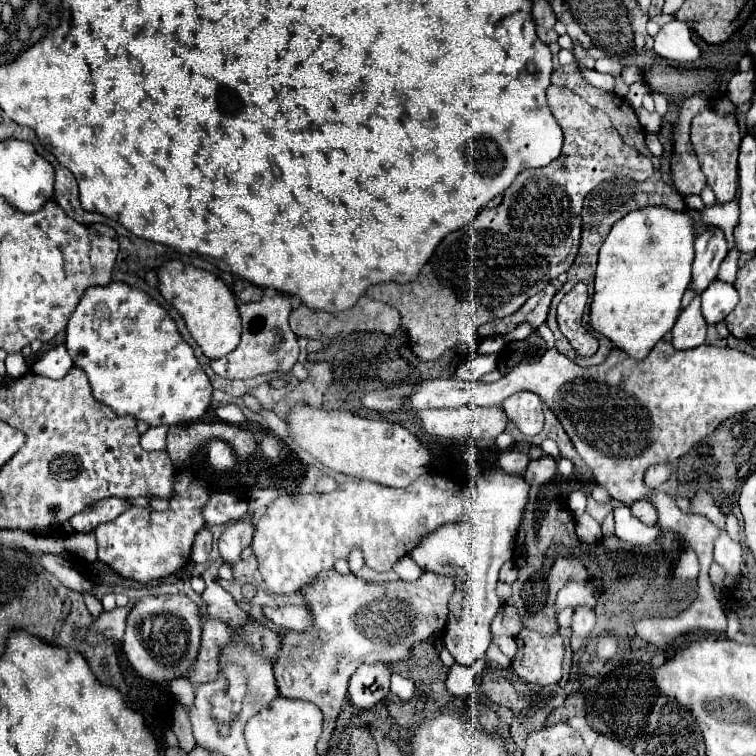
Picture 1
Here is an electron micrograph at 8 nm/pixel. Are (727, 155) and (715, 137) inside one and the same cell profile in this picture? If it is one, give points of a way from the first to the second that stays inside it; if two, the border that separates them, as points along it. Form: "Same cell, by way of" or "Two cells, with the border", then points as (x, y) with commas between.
Same cell, by way of (716, 146)

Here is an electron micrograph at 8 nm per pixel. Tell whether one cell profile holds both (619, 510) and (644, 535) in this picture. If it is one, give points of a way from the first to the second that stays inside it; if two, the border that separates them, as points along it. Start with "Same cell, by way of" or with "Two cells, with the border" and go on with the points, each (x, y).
Same cell, by way of (622, 515)

